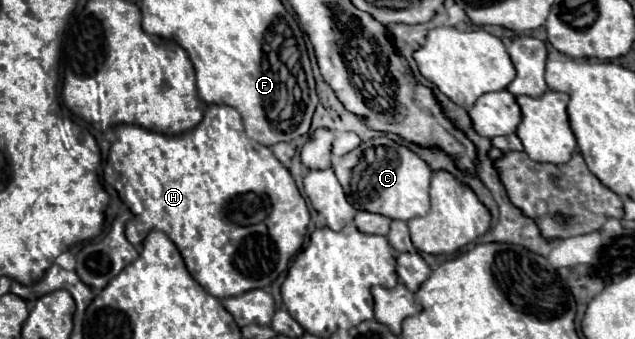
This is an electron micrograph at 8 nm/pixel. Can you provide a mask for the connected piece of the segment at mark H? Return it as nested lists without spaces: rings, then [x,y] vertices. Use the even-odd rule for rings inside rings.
[[[210,105],[204,113],[204,119],[198,127],[182,133],[182,135],[162,135],[162,133],[154,133],[154,131],[148,131],[144,127],[138,127],[138,125],[118,125],[116,127],[116,141],[112,143],[110,147],[110,155],[108,155],[108,163],[104,167],[104,181],[110,183],[120,199],[130,207],[130,211],[134,213],[134,219],[126,225],[126,237],[132,245],[138,245],[144,241],[144,237],[152,231],[152,229],[158,229],[158,231],[164,231],[174,243],[176,247],[180,249],[182,257],[184,257],[184,263],[190,271],[190,275],[210,293],[214,295],[216,299],[226,299],[226,297],[234,297],[234,295],[242,295],[250,289],[266,289],[270,287],[272,281],[278,279],[280,273],[284,273],[288,269],[288,263],[290,259],[298,253],[298,249],[302,247],[304,243],[304,235],[306,235],[306,229],[308,229],[308,223],[310,223],[310,213],[308,213],[308,207],[306,207],[306,201],[304,197],[300,195],[290,171],[274,157],[274,153],[268,149],[268,147],[262,147],[260,143],[254,143],[246,137],[244,133],[244,125],[242,125],[242,117],[238,111],[234,111],[234,107],[226,107],[226,105]],[[248,195],[254,195],[258,201],[248,201]]]

